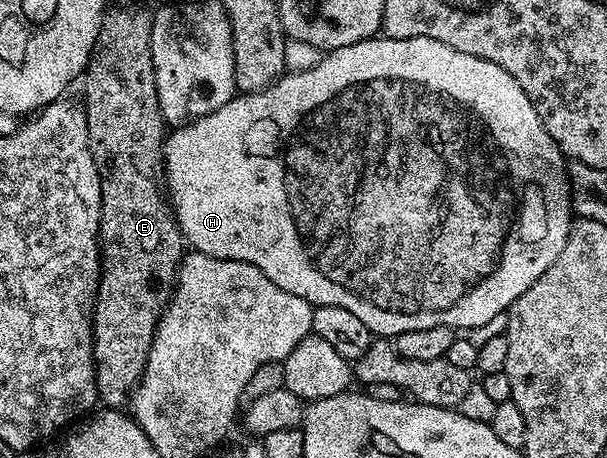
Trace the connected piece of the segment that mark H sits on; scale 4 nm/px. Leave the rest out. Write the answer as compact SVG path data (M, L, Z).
M373 37L373 38L371 38L371 39L364 39L364 40L363 40L363 41L361 41L361 42L360 42L360 43L355 43L355 44L354 44L354 45L346 45L346 46L345 46L345 47L343 47L343 48L342 48L342 49L338 49L338 50L337 50L337 51L330 51L330 52L327 52L327 54L325 54L325 55L324 55L324 56L323 56L323 57L322 57L322 58L321 58L321 59L320 59L320 60L319 60L319 61L318 61L318 65L314 65L314 69L306 69L306 70L305 70L305 71L288 71L288 72L287 72L287 73L285 73L285 74L283 74L283 75L281 75L281 76L280 76L280 78L279 78L279 79L277 79L277 80L276 80L276 82L274 82L274 83L272 83L272 84L270 84L270 85L269 85L269 86L268 86L268 87L267 87L267 88L266 88L266 89L262 89L262 90L261 90L261 91L250 91L250 92L247 92L247 93L240 93L240 94L237 94L237 95L236 95L236 96L235 96L235 97L234 97L234 98L233 98L233 99L232 99L232 100L230 100L230 101L229 101L229 102L228 102L228 103L227 103L227 104L226 104L226 105L222 105L222 109L214 109L214 113L210 113L210 114L209 114L209 115L203 115L203 116L202 116L202 117L198 117L198 118L197 118L197 119L194 119L194 120L192 120L192 122L190 122L190 123L185 123L185 124L183 124L183 125L180 125L180 126L177 126L177 127L176 127L176 128L175 128L175 130L173 130L173 131L176 131L176 132L174 132L174 133L173 133L173 135L172 135L172 132L171 132L171 134L169 134L169 135L168 135L168 136L167 136L167 138L165 138L165 141L164 141L164 175L165 175L165 176L166 176L166 198L167 198L167 200L168 200L168 202L169 202L169 204L170 204L170 206L171 206L171 208L172 208L172 213L173 213L173 215L175 215L175 216L176 216L176 224L178 224L178 225L179 225L179 226L180 226L180 232L182 232L182 233L183 233L183 235L184 235L184 241L185 241L185 244L187 244L187 246L188 246L188 247L189 247L189 248L191 248L191 250L193 250L193 251L201 251L201 252L202 252L202 253L206 253L206 254L207 254L207 255L209 255L209 256L210 256L210 257L218 257L218 258L219 258L219 259L229 259L229 260L230 260L230 261L242 261L242 262L243 262L243 263L249 263L249 264L250 264L250 265L254 265L254 266L255 266L255 267L257 267L257 269L258 269L258 270L260 270L260 271L261 271L261 272L262 272L262 273L266 273L266 277L270 277L270 281L274 281L274 285L278 285L278 289L286 289L286 293L294 293L294 297L302 297L302 298L303 298L303 299L305 299L305 301L306 301L306 302L307 302L307 303L311 303L311 304L313 304L313 305L315 305L315 306L317 306L317 307L321 307L321 306L322 306L322 305L338 305L338 309L346 309L346 310L347 310L347 311L348 311L348 312L349 312L349 313L354 313L354 317L359 317L359 319L360 319L360 320L362 320L362 325L366 325L366 329L370 329L370 330L371 330L371 331L372 331L372 333L373 333L373 336L376 336L376 337L395 337L395 336L397 336L397 335L400 335L400 334L402 334L402 332L403 332L403 331L409 331L409 330L410 330L410 329L432 329L432 328L433 328L433 327L434 327L434 325L442 325L442 326L443 326L443 327L451 327L451 328L453 328L453 329L461 329L461 328L460 328L460 327L484 327L484 326L486 326L486 325L487 325L487 323L492 323L492 322L494 322L494 321L495 321L495 319L496 319L496 318L498 318L498 317L499 317L499 315L500 315L500 318L501 318L501 316L503 316L503 315L504 315L504 314L505 314L505 312L507 312L507 310L508 310L508 308L509 308L509 307L511 307L511 305L512 305L512 303L513 303L513 302L514 302L514 301L518 301L518 297L522 297L522 293L526 293L526 289L530 289L530 285L534 285L534 281L538 281L538 277L542 277L542 273L546 273L546 269L550 269L550 265L554 265L554 261L558 261L558 253L562 253L562 245L566 245L566 237L567 237L567 236L568 236L568 230L570 230L570 229L571 229L571 228L572 228L572 224L573 224L573 222L574 222L574 212L573 212L573 209L572 209L572 201L571 201L571 198L570 198L570 196L569 196L569 193L568 193L568 172L567 172L567 170L566 170L566 160L565 160L565 157L564 157L564 154L563 154L563 153L561 153L561 152L560 152L560 150L559 150L559 149L558 149L558 145L557 145L557 144L556 144L556 142L554 142L554 141L553 141L553 139L552 139L552 138L551 138L551 137L550 137L550 133L546 133L546 125L542 125L542 121L541 121L541 120L540 120L540 118L539 118L539 117L538 117L538 113L537 113L537 112L536 112L536 110L535 110L535 109L534 109L534 105L533 105L533 104L532 104L532 102L531 102L531 101L530 101L530 97L526 97L526 93L522 93L522 85L518 85L518 81L514 81L514 77L510 77L510 73L506 73L506 69L502 69L502 65L494 65L494 61L486 61L486 60L485 60L485 59L483 59L483 58L482 58L482 57L470 57L470 53L458 53L458 49L450 49L450 45L442 45L442 41L434 41L434 40L433 40L433 39L427 39L427 38L426 38L426 37L418 37L418 38L417 38L417 39L386 39L386 38L383 38L383 37Z

